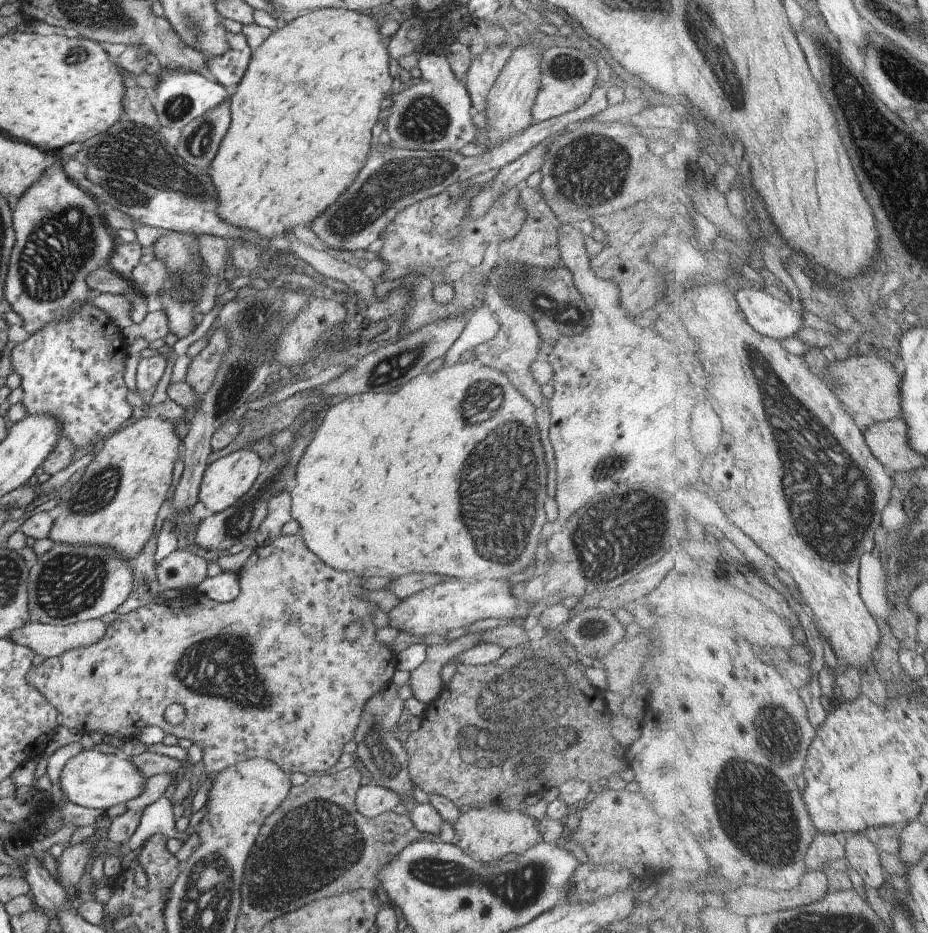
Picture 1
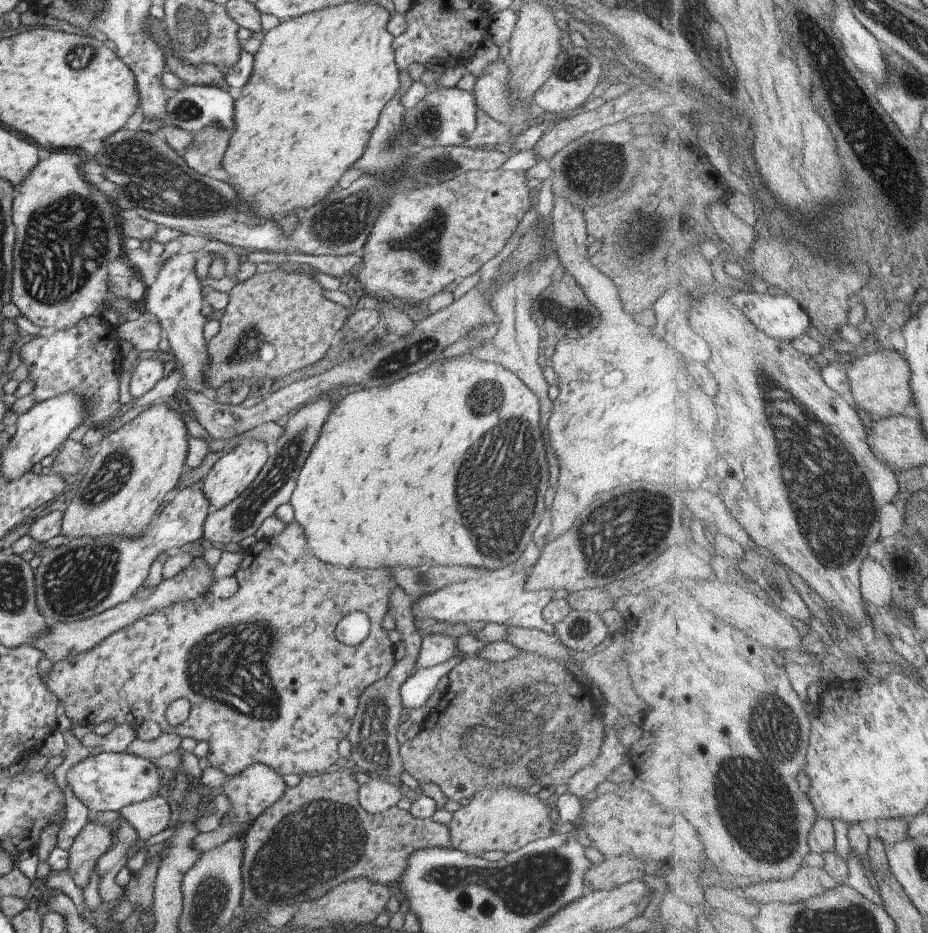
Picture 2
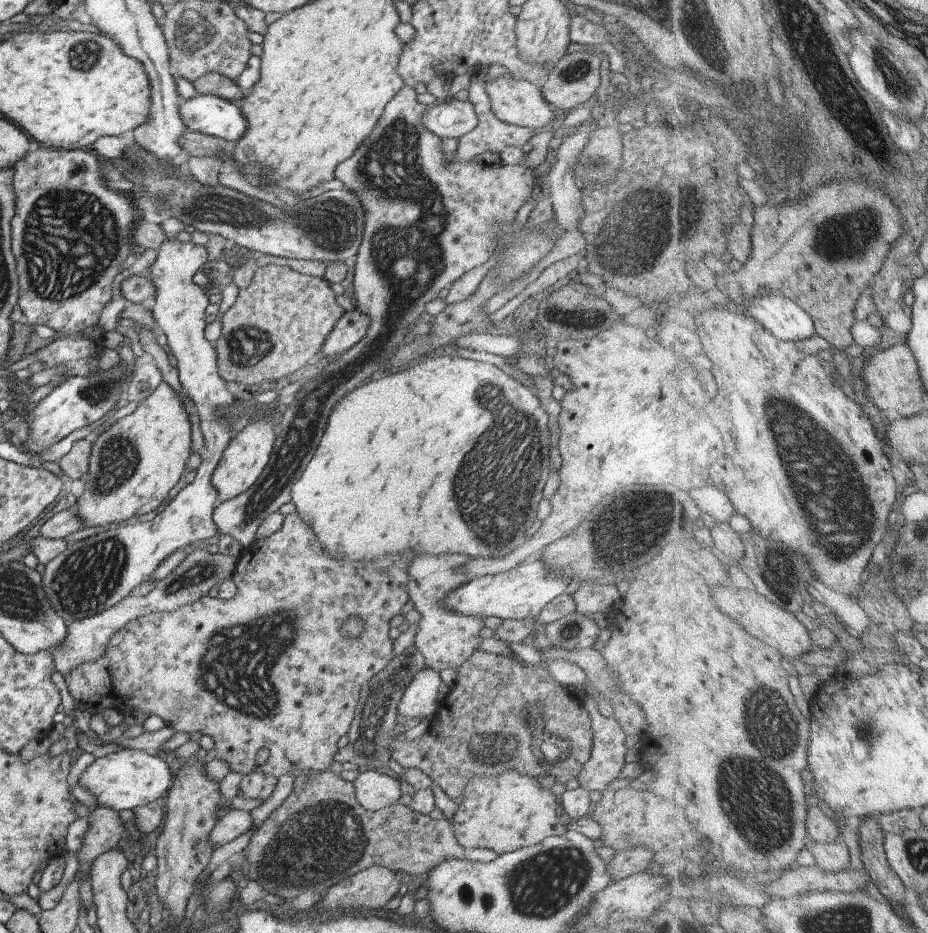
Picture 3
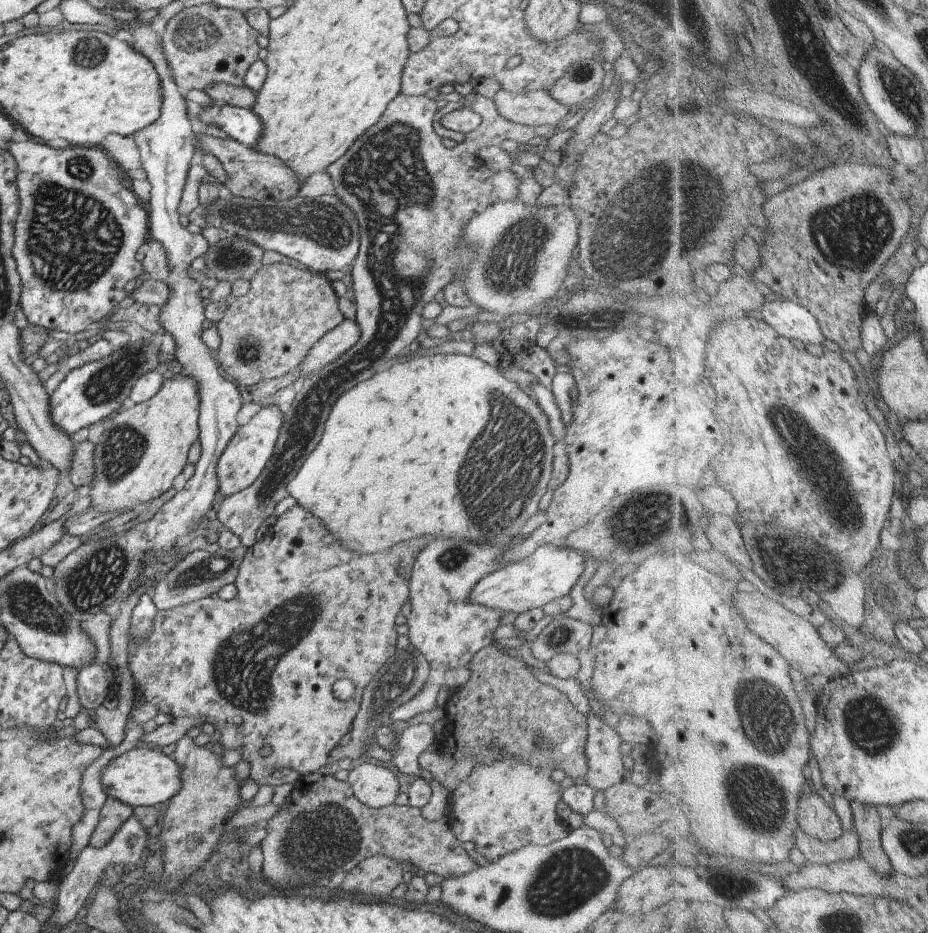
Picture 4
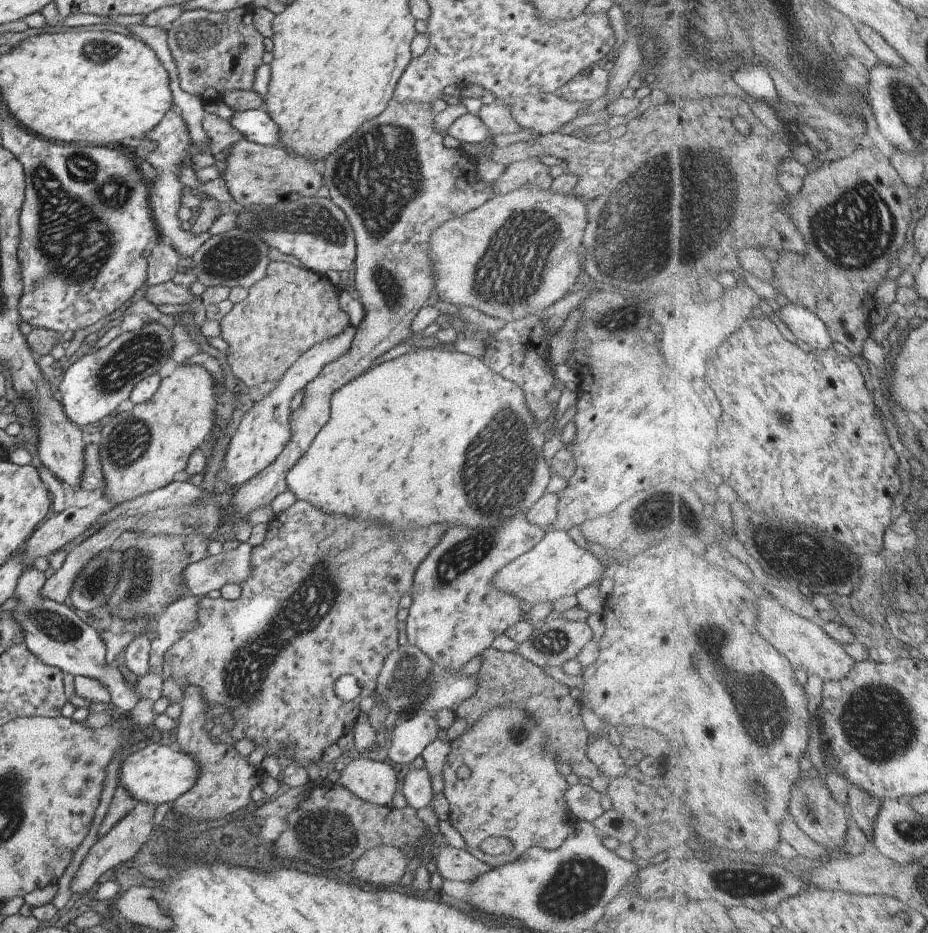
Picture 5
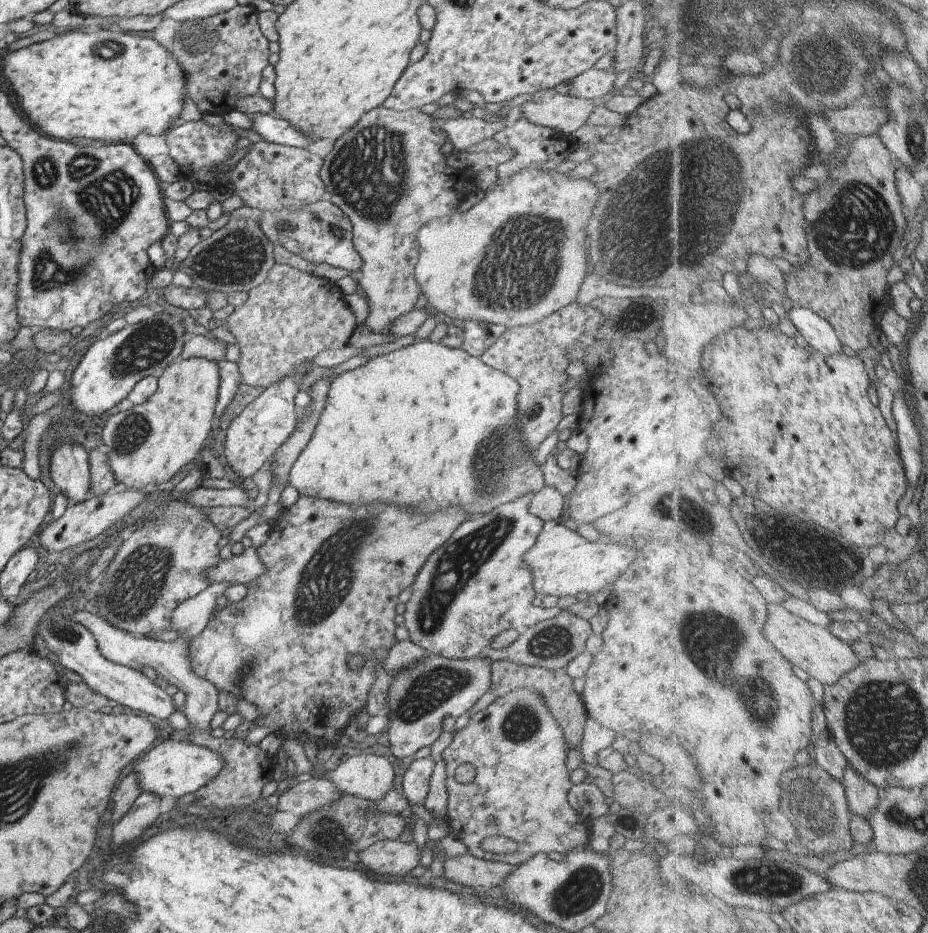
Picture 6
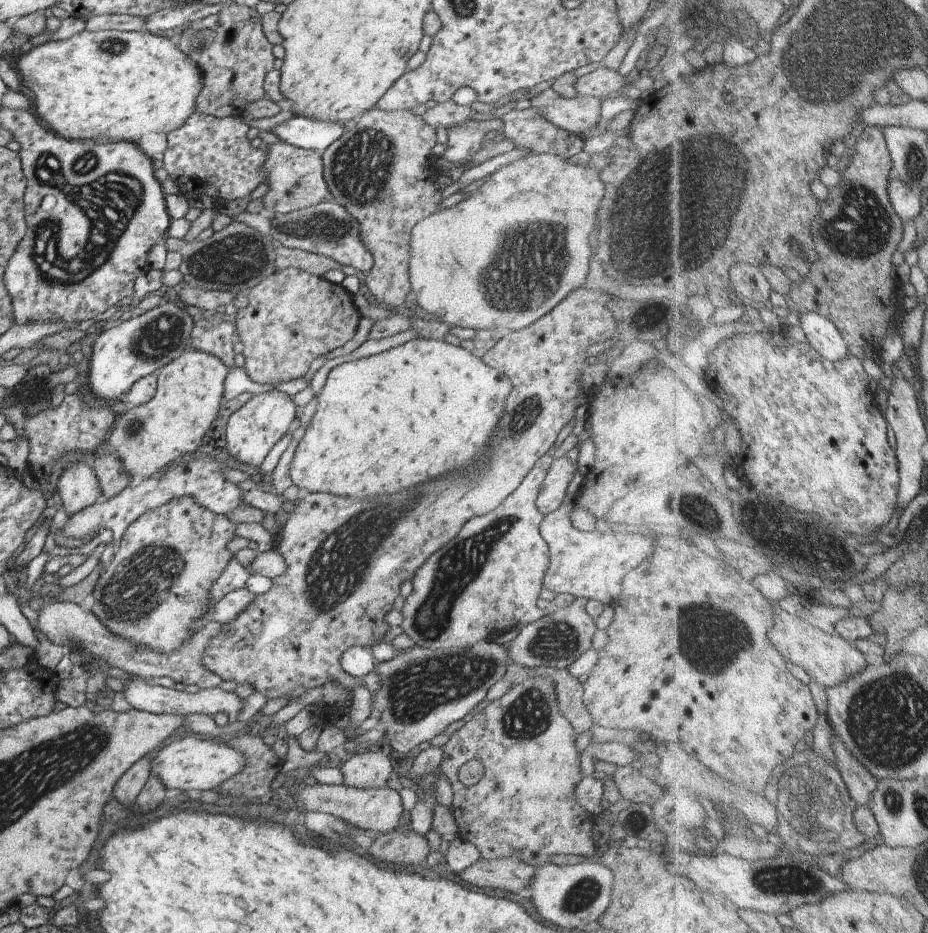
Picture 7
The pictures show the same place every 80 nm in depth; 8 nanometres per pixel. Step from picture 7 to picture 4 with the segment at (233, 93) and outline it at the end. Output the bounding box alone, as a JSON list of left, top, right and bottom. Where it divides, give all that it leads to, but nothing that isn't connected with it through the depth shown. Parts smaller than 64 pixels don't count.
[162,3,260,94]

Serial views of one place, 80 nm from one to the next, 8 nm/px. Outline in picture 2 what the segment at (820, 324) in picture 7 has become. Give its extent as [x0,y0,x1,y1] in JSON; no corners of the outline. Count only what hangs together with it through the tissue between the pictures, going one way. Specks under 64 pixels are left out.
[736,290,811,341]

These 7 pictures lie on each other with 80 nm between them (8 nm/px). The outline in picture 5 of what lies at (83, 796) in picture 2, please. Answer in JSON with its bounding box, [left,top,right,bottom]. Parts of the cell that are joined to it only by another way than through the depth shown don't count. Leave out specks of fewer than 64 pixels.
[117,739,196,805]

